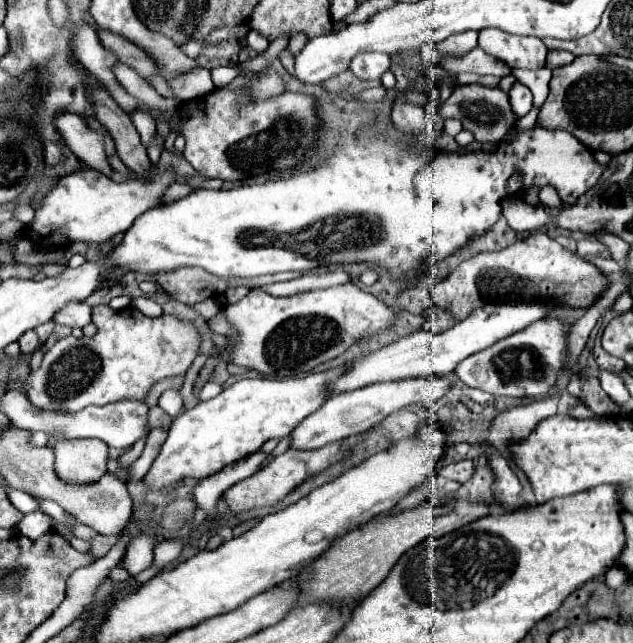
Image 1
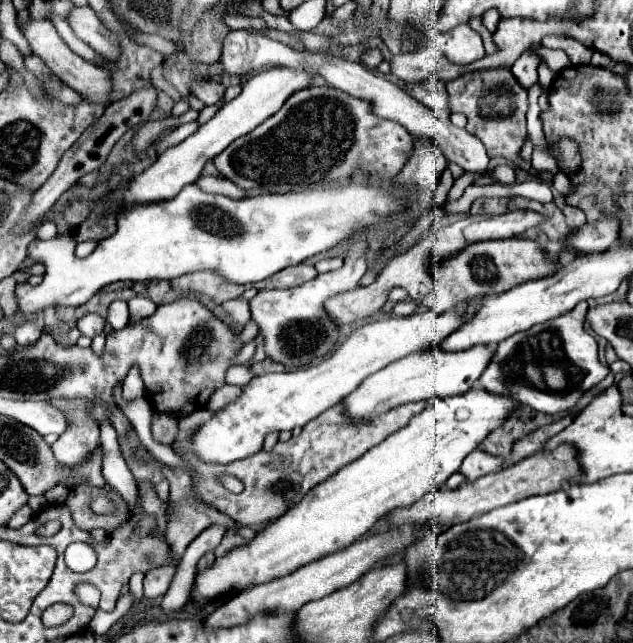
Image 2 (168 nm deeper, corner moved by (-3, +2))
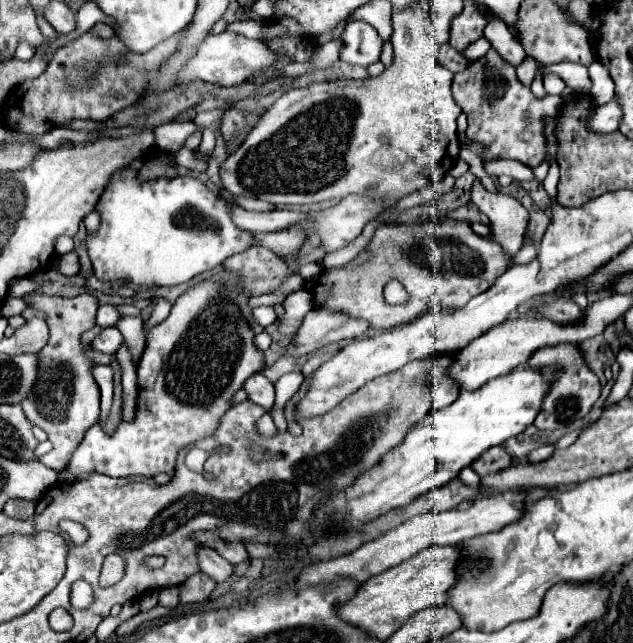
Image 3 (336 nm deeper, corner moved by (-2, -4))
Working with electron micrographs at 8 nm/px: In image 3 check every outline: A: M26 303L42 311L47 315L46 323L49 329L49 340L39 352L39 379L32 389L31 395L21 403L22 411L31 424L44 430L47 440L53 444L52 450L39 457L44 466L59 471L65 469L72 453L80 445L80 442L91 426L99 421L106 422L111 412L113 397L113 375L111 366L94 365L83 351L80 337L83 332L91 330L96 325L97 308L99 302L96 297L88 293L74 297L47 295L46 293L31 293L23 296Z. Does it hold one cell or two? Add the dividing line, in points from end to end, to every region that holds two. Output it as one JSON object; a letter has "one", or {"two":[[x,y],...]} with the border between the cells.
{"A":{"two":[[93,364],[91,374],[100,393],[99,420]]}}

